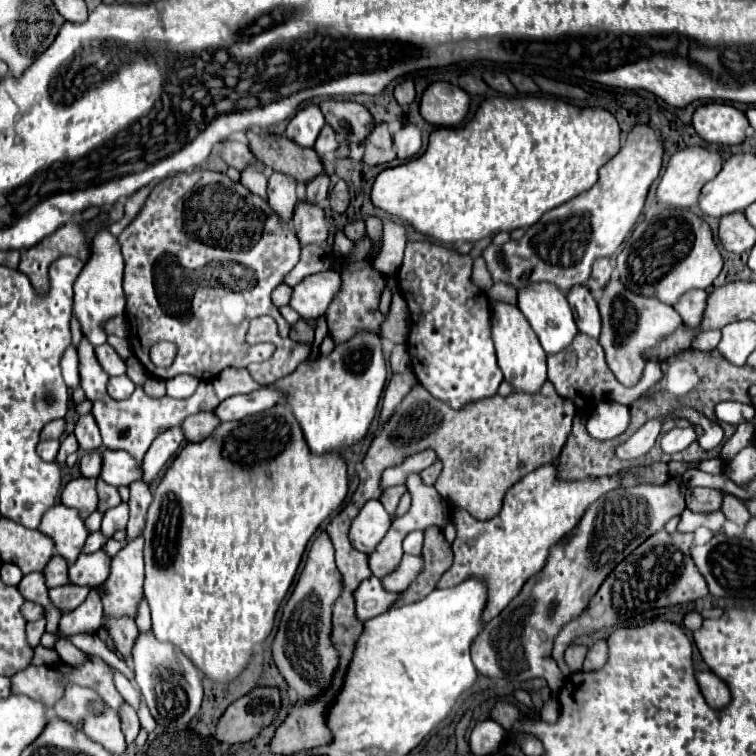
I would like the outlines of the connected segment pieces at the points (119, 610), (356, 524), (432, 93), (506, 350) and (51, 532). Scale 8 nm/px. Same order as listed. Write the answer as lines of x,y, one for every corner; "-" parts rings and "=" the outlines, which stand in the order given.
138,536
112,558
110,576
102,586
104,620
108,616
136,616
144,580
142,546
144,538
=
368,500
364,508
358,512
358,516
352,520
348,538
356,550
368,554
376,548
376,542
384,538
390,524
392,520
380,504
380,500
=
434,82
422,94
420,114
434,126
456,126
468,114
468,106
470,96
462,88
450,82
=
492,302
492,340
498,354
498,366
504,372
504,378
512,382
516,390
522,392
536,392
546,382
546,352
540,348
540,342
536,340
536,334
532,332
528,320
524,320
524,314
518,306
506,304
506,302
=
62,504
52,506
40,520
38,530
42,534
46,534
48,538
52,538
56,552
68,562
72,564
86,538
88,538
88,530
84,526
84,520
80,520
78,512
74,508
66,508

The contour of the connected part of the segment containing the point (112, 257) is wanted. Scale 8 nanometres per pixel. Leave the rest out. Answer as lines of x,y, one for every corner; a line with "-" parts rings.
102,228
94,236
90,250
92,250
90,260
84,264
80,276
74,282
74,314
80,320
82,334
86,334
94,346
100,346
106,342
102,324
114,316
124,314
124,292
122,292
124,258
118,240
110,234
108,228

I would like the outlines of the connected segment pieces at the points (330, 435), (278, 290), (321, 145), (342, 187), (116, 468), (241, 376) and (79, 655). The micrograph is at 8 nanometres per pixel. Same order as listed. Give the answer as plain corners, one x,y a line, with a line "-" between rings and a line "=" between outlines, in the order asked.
356,332
348,342
334,346
330,354
304,360
292,374
274,386
286,394
286,404
300,422
314,454
340,450
366,436
386,384
386,360
376,332
=
278,284
272,292
272,302
274,306
286,306
288,304
288,298
290,298
290,288
286,284
=
326,124
326,126
322,128
322,132
318,134
318,140
316,140
316,144
314,144
314,150
322,156
322,154
326,154
326,152
334,152
336,148
338,148
336,134
334,134
332,126
=
338,180
330,192
330,208
338,214
342,214
350,204
350,194
348,194
348,186
344,180
=
102,450
100,478
112,486
128,486
132,480
142,478
142,466
124,450
=
226,368
224,372
220,372
220,376
214,378
214,390
218,400
226,400
236,394
248,394
258,388
260,384
252,380
246,368
=
64,638
62,642
56,644
56,652
58,652
58,656
60,656
66,664
70,664
70,666
82,666
82,664
86,664
88,658
90,658
86,652
78,650
68,638

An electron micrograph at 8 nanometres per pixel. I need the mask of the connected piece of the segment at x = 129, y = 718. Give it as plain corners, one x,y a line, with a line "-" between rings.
122,704
120,706
120,718
122,718
122,732
126,736
126,742
134,742
136,736
138,736
138,730
140,730
140,722
138,722
138,716
136,716
136,710
130,706
130,704

